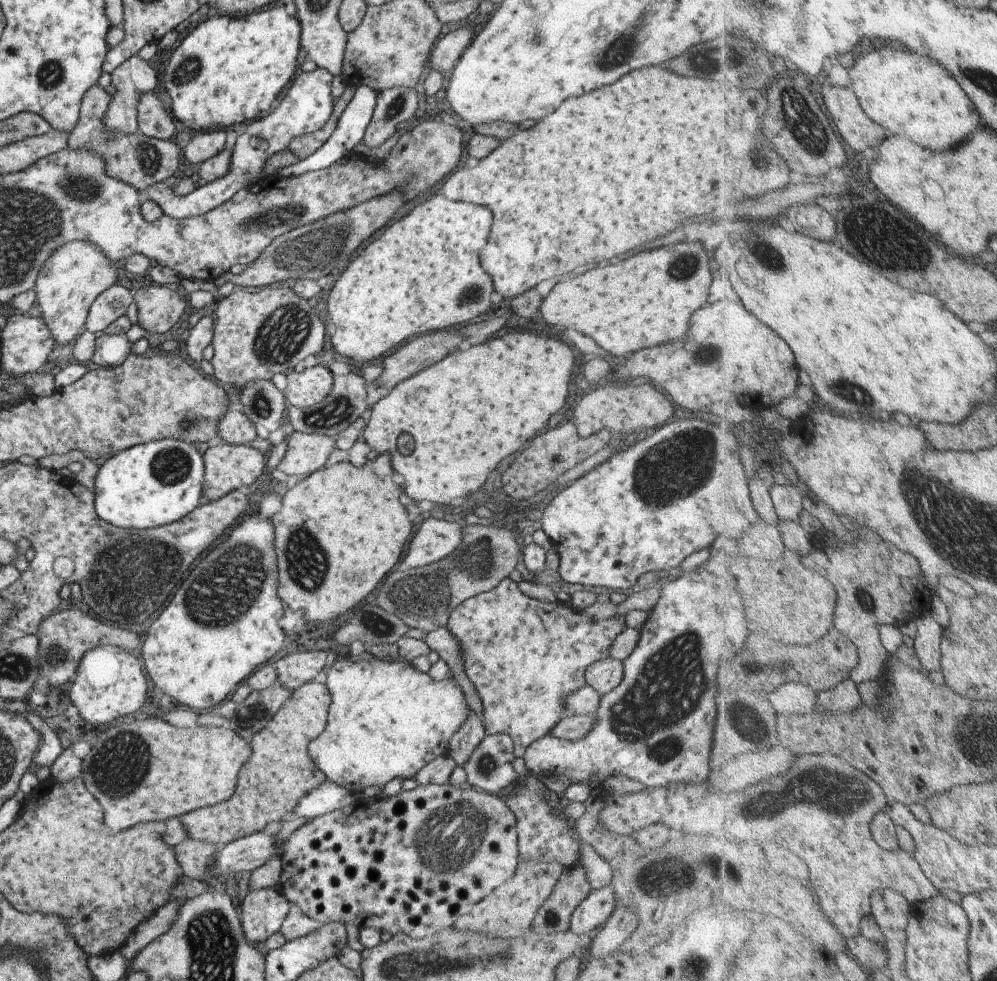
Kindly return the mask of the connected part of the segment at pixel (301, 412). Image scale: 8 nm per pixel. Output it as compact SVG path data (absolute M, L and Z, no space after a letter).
M353 369L346 374L333 375L329 392L323 400L308 407L288 405L285 427L302 433L319 433L323 436L330 436L335 440L337 435L343 432L348 424L357 420L361 416L361 412L365 410L364 382L361 374Z

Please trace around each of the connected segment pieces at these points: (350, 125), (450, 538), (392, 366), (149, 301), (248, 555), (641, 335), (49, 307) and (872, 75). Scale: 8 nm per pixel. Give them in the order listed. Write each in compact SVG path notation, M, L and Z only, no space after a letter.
M361 85L356 88L351 100L347 103L341 116L338 118L336 127L331 133L331 136L313 153L306 156L301 162L297 164L283 167L281 170L277 170L276 178L297 176L305 171L314 171L328 167L332 162L337 159L347 157L352 154L351 148L360 142L363 138L366 126L370 121L373 107L375 106L376 96L378 92L371 87Z
M457 517L424 520L407 542L402 566L409 569L422 567L459 550L463 522Z
M453 328L416 336L382 360L381 374L371 383L391 390L398 382L455 350L461 338Z
M152 284L133 291L132 303L136 304L139 326L147 334L163 334L185 312L185 299L181 289Z
M254 505L233 525L227 538L217 542L217 546L211 548L201 558L201 562L193 566L167 608L149 626L141 644L141 660L149 680L177 704L195 710L207 710L215 706L227 694L231 694L235 686L245 680L251 670L255 670L255 666L271 660L283 646L286 634L279 624L280 620L277 620L283 616L283 608L275 596L277 568L273 552L272 519L266 519L259 511L253 510Z
M699 243L673 244L667 246L665 250L639 252L635 254L635 258L629 258L627 262L591 268L575 278L557 282L541 302L540 317L544 324L547 322L545 326L551 326L551 332L575 330L593 338L601 346L601 350L605 350L609 355L619 356L627 352L634 354L635 350L655 346L665 340L677 340L683 336L691 312L701 308L707 300L707 288L711 284L707 262L709 262L707 252Z
M72 240L48 254L37 273L33 292L41 318L56 344L56 353L83 330L89 307L96 296L117 280L117 270L104 252L92 242Z
M883 48L883 50L871 52L871 54L859 58L857 64L853 68L849 68L849 74L852 78L851 87L858 96L862 107L877 124L887 130L888 135L891 132L891 135L905 136L925 148L943 152L943 150L959 146L963 142L963 138L973 134L981 124L975 104L969 100L969 96L959 86L959 82L945 68L941 68L939 64L935 64L933 60L929 60L925 56L911 54L907 50Z

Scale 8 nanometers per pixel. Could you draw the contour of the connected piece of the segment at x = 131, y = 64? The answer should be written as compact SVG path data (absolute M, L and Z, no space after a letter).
M133 55L110 72L110 77L112 99L104 116L104 127L110 130L110 134L134 133L138 128L137 99L143 93L154 92L155 71L146 61Z

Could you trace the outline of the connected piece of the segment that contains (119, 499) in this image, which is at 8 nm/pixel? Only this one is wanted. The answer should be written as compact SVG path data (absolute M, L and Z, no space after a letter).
M164 439L130 446L107 458L94 478L94 511L110 525L152 529L182 519L197 505L202 494L204 464L193 443Z

